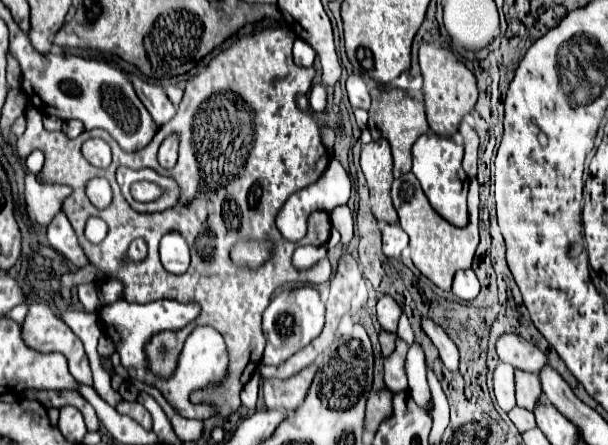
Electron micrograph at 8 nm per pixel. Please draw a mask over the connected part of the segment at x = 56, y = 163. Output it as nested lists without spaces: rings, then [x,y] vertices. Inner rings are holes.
[[[280,23],[278,27],[266,27],[262,31],[256,31],[256,33],[250,33],[250,35],[244,35],[240,39],[236,39],[228,49],[220,51],[216,57],[212,57],[212,60],[206,69],[202,73],[198,73],[196,77],[192,77],[188,83],[186,83],[186,89],[184,89],[184,97],[182,97],[182,103],[178,107],[178,113],[174,115],[174,119],[170,119],[166,125],[162,125],[156,133],[156,137],[152,139],[152,143],[142,149],[142,151],[136,151],[136,153],[126,153],[122,151],[116,141],[112,137],[106,137],[104,141],[112,147],[112,163],[108,169],[98,169],[94,165],[90,165],[84,155],[82,155],[82,143],[87,138],[94,137],[94,130],[84,131],[75,139],[69,139],[62,131],[56,131],[56,133],[50,133],[42,127],[42,114],[36,108],[28,109],[26,111],[26,131],[24,135],[16,141],[16,147],[18,147],[18,155],[20,159],[26,159],[30,151],[34,149],[42,149],[44,155],[46,155],[46,163],[40,171],[40,177],[44,179],[44,183],[62,183],[62,185],[70,185],[74,189],[74,193],[64,199],[64,205],[62,209],[66,211],[76,235],[78,235],[78,241],[82,245],[82,249],[86,251],[88,259],[92,265],[96,265],[102,273],[106,273],[108,277],[118,277],[124,285],[126,285],[126,291],[124,291],[124,299],[130,301],[130,303],[146,304],[152,301],[156,301],[162,298],[180,299],[182,303],[198,303],[200,305],[200,315],[196,317],[196,321],[192,321],[190,325],[186,325],[184,329],[180,331],[166,331],[166,333],[158,333],[152,337],[152,341],[146,345],[146,353],[148,353],[148,361],[150,361],[150,367],[162,375],[162,377],[168,377],[172,371],[174,371],[174,365],[176,365],[176,359],[178,359],[178,353],[188,337],[188,333],[198,327],[198,325],[210,325],[214,327],[226,341],[226,347],[229,357],[229,366],[226,378],[219,385],[209,386],[207,390],[194,391],[190,395],[190,399],[194,401],[202,401],[202,397],[206,397],[206,401],[214,401],[214,405],[218,405],[218,409],[222,409],[222,417],[234,413],[238,407],[240,407],[240,391],[246,383],[246,369],[248,365],[252,363],[252,369],[260,363],[262,359],[262,351],[264,351],[264,337],[262,337],[262,329],[260,329],[260,321],[262,321],[262,313],[264,309],[268,307],[270,303],[270,297],[274,293],[274,289],[278,289],[280,285],[284,283],[292,283],[292,281],[302,281],[302,283],[312,283],[312,285],[318,285],[318,283],[326,283],[332,275],[332,269],[330,269],[330,263],[328,259],[322,259],[318,261],[314,267],[310,269],[296,269],[292,265],[292,255],[294,251],[300,247],[300,245],[312,245],[312,243],[318,243],[318,239],[322,237],[320,233],[322,231],[328,231],[330,233],[330,217],[326,211],[316,211],[314,217],[310,215],[308,217],[308,233],[304,239],[292,243],[288,239],[282,237],[282,233],[278,231],[276,227],[276,215],[278,211],[282,209],[282,205],[288,201],[290,195],[298,193],[300,189],[304,189],[306,185],[312,185],[314,181],[318,181],[318,177],[324,173],[326,165],[330,159],[324,159],[326,157],[326,147],[322,145],[322,139],[320,139],[320,133],[318,133],[318,125],[314,123],[314,119],[308,115],[308,113],[302,113],[294,99],[298,93],[308,93],[312,89],[312,81],[314,81],[314,75],[316,75],[316,69],[314,67],[300,67],[294,63],[294,57],[292,57],[292,43],[294,43],[296,35],[284,25]],[[212,97],[212,111],[204,111],[202,109],[202,103],[208,101]],[[230,113],[252,113],[254,119],[252,119],[252,147],[250,147],[250,153],[244,157],[244,163],[242,163],[242,171],[240,171],[240,165],[234,161],[232,163],[232,149],[240,149],[240,139],[244,139],[244,135],[240,137],[238,131],[232,131],[232,129],[240,129],[240,123],[232,121],[232,127],[230,127]],[[172,131],[178,131],[180,133],[180,151],[178,151],[178,163],[172,167],[172,169],[164,169],[160,167],[158,159],[156,159],[156,153],[158,153],[158,147],[162,143],[162,137],[166,137],[168,133]],[[120,165],[126,165],[130,169],[144,169],[144,167],[150,167],[154,171],[158,171],[160,175],[170,175],[178,181],[178,185],[182,187],[182,201],[174,207],[174,209],[166,209],[162,213],[136,213],[130,205],[124,205],[124,197],[116,179],[114,179],[114,173]],[[210,165],[216,165],[216,179],[210,181],[208,177],[208,169]],[[92,177],[106,177],[112,185],[113,199],[112,205],[106,207],[106,209],[96,209],[86,193],[84,193],[84,185],[88,179]],[[228,199],[234,199],[236,205],[238,205],[238,213],[236,219],[228,219],[224,215],[224,201]],[[89,217],[102,217],[108,225],[108,235],[102,243],[94,245],[86,239],[84,235],[84,225]],[[168,231],[180,231],[184,235],[184,239],[188,241],[190,245],[190,253],[192,253],[192,263],[190,263],[190,271],[182,273],[182,275],[172,275],[168,277],[168,271],[162,267],[160,259],[158,259],[158,241],[162,239],[164,233]],[[136,237],[142,237],[146,239],[148,243],[148,257],[142,261],[142,263],[122,263],[126,251],[128,251],[128,245],[136,239]],[[238,239],[272,239],[274,241],[274,257],[264,265],[264,269],[256,269],[256,271],[242,271],[242,269],[228,269],[228,251],[230,251],[230,245],[234,245],[234,241]]]

